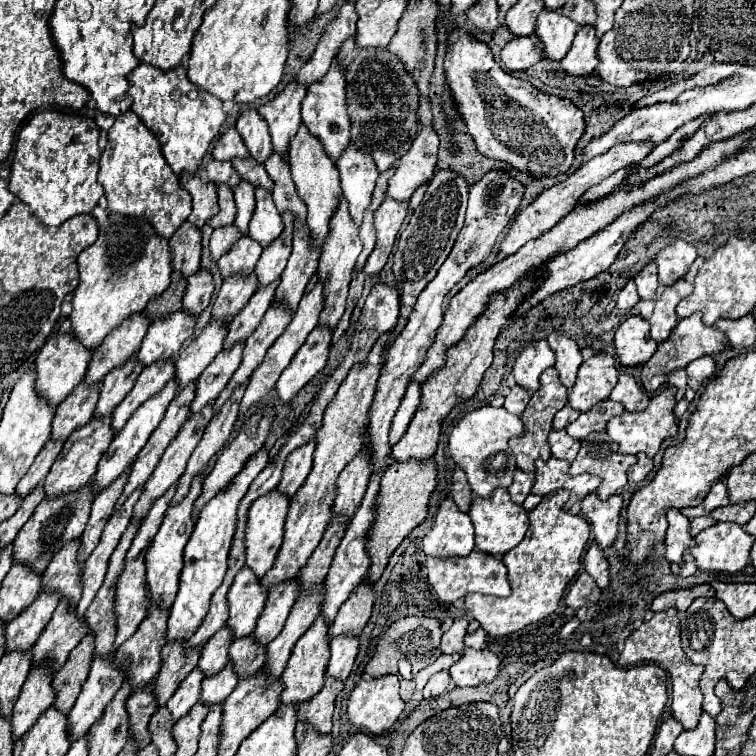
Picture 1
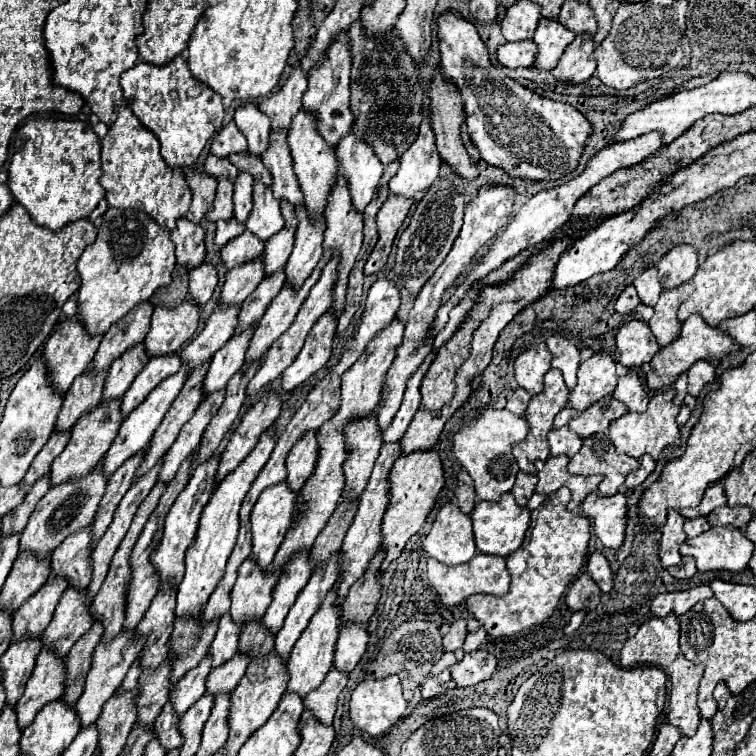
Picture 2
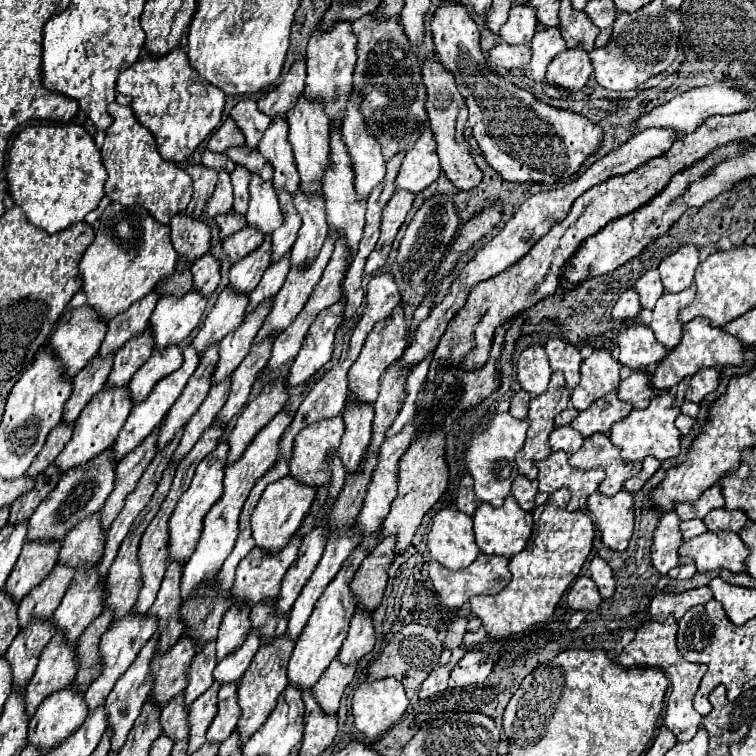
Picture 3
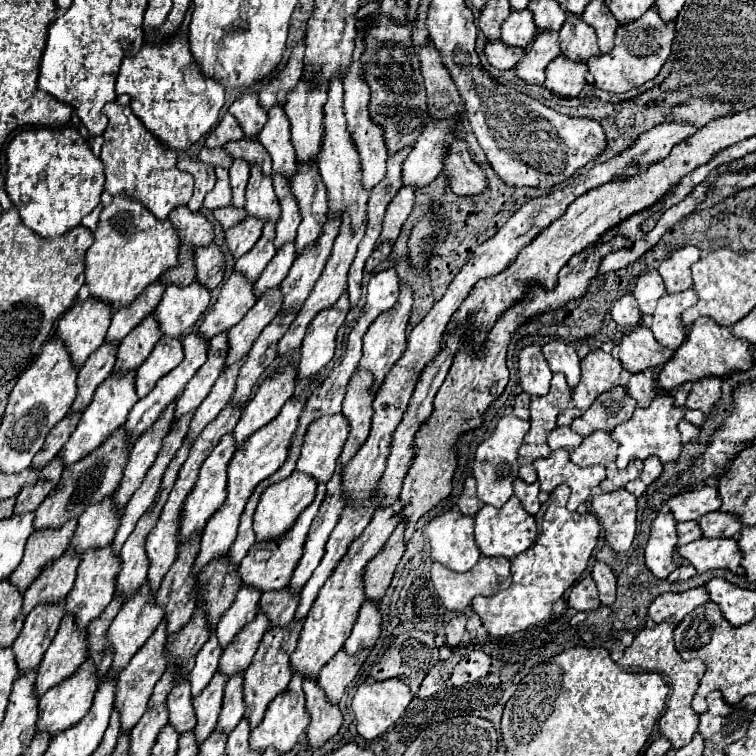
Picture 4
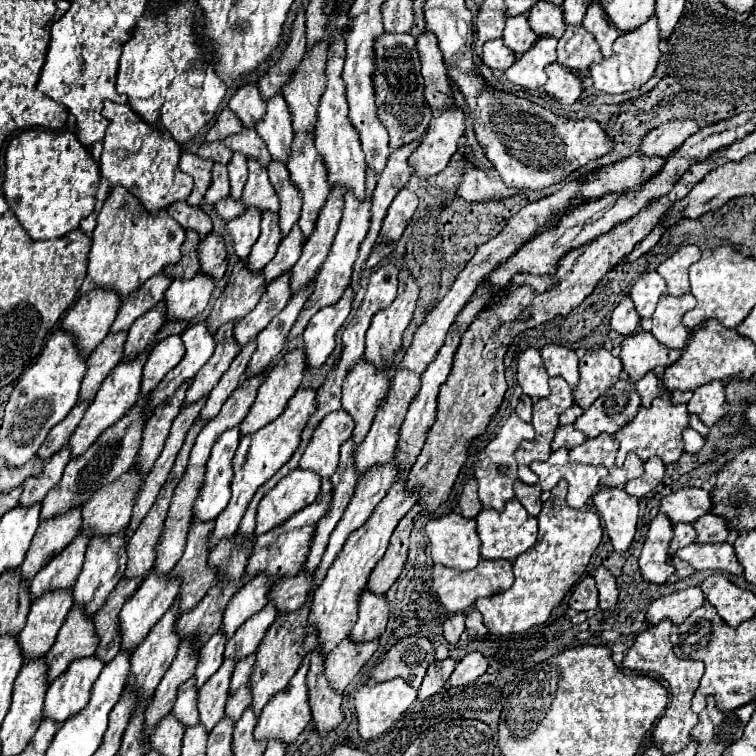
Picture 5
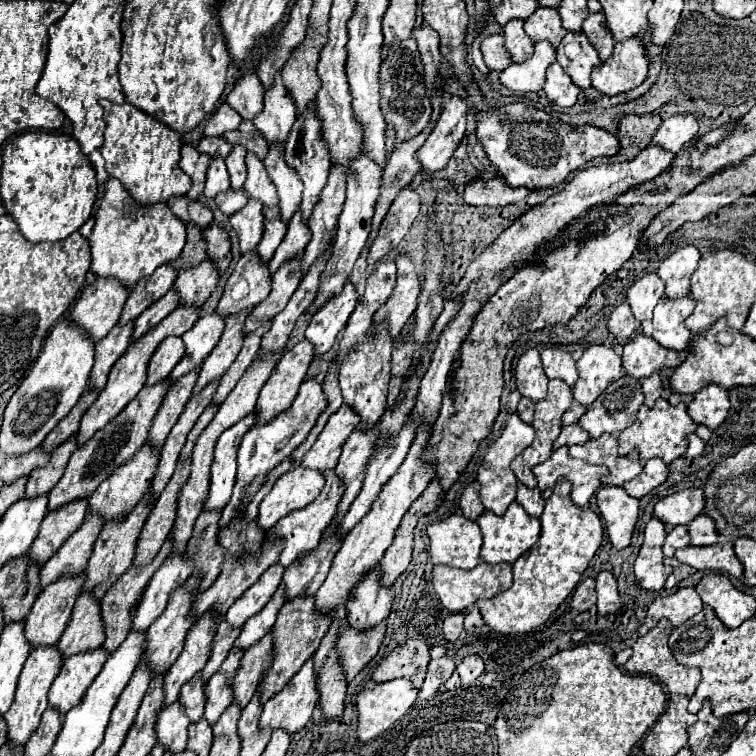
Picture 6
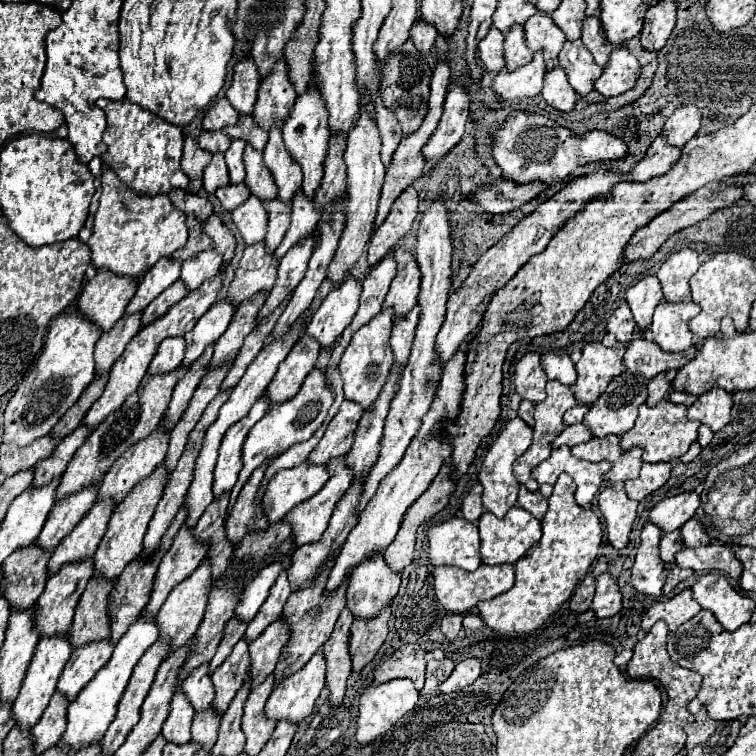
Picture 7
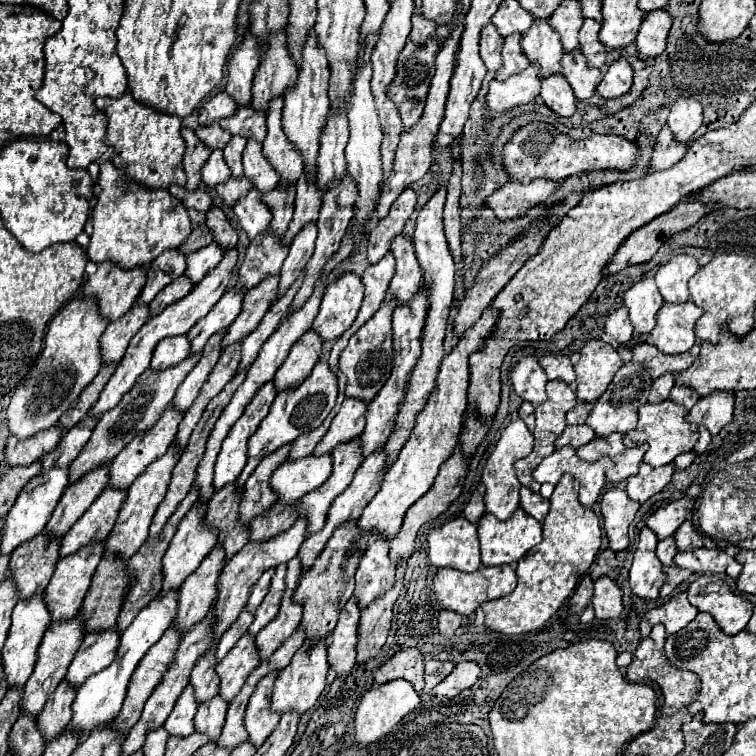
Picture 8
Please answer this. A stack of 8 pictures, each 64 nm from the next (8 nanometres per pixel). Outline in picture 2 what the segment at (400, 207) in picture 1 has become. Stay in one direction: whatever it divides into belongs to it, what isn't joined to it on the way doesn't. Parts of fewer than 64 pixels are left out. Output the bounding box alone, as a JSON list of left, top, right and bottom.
[364,194,414,274]

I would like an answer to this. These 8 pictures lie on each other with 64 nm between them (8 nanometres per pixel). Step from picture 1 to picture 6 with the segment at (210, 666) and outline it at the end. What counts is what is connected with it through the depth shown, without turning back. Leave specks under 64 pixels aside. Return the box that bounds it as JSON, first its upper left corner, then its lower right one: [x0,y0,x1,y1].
[226,564,284,626]

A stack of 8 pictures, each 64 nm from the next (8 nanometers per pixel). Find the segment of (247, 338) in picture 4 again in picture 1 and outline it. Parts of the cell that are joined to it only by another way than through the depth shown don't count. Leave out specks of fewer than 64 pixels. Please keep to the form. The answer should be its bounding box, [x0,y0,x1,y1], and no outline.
[190,344,244,414]

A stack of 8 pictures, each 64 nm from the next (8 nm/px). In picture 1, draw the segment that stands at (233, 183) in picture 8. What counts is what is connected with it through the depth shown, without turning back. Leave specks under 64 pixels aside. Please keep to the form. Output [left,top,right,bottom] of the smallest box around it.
[210,224,240,260]

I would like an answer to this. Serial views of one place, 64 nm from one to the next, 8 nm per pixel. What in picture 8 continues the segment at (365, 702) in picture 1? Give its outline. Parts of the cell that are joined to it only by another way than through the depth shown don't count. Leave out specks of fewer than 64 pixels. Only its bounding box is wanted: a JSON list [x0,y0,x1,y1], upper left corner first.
[354,680,420,744]

